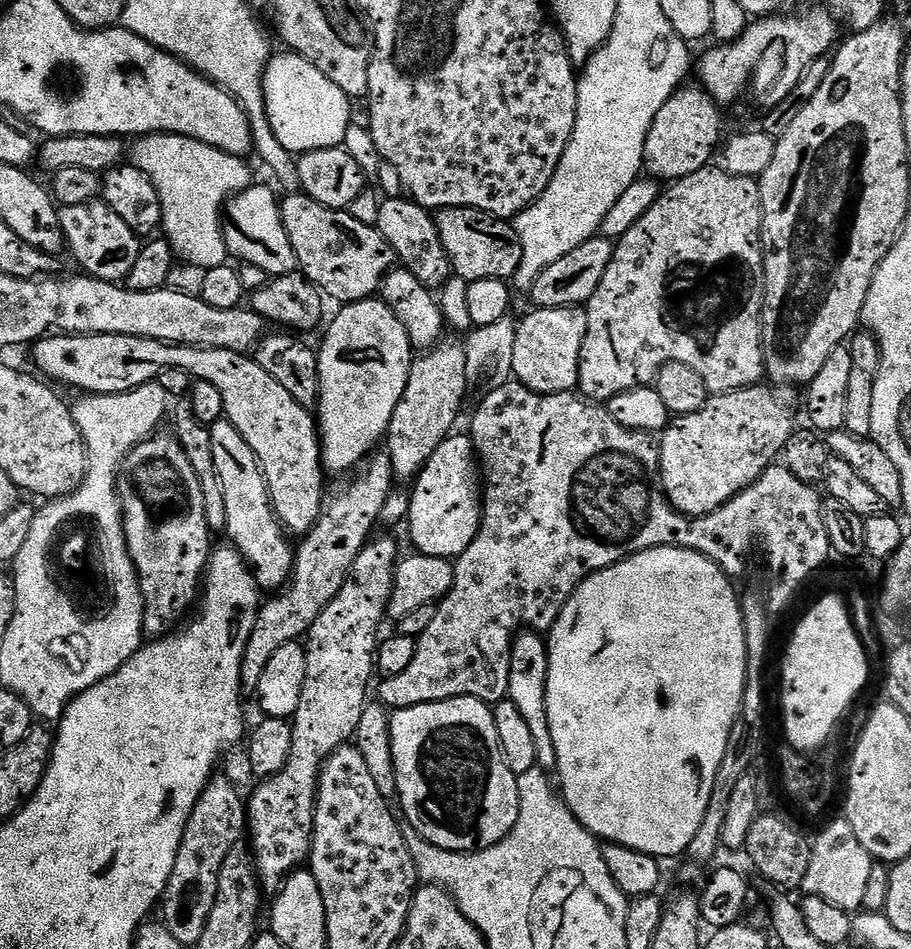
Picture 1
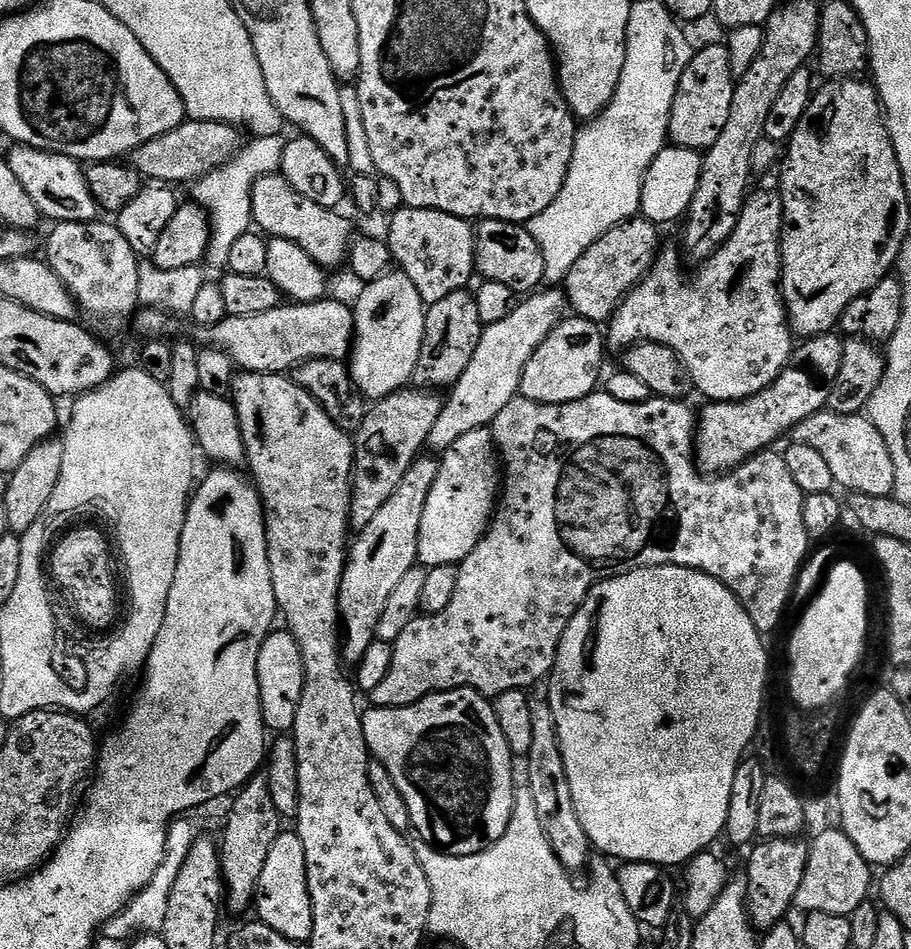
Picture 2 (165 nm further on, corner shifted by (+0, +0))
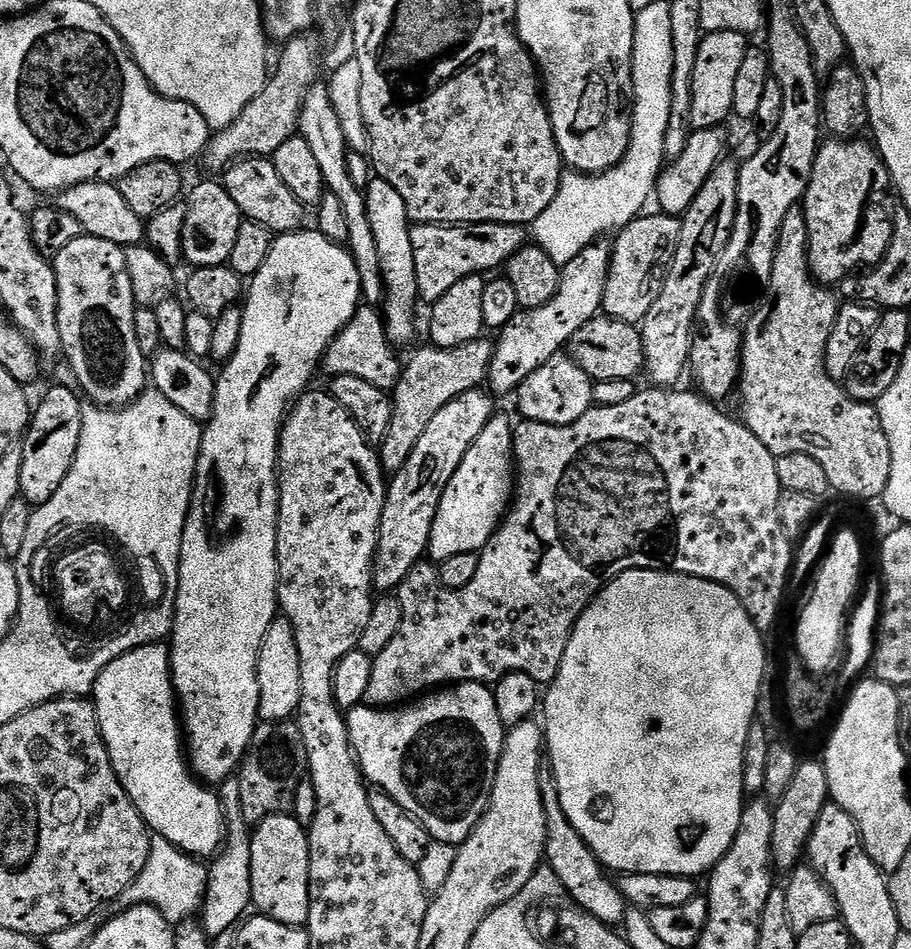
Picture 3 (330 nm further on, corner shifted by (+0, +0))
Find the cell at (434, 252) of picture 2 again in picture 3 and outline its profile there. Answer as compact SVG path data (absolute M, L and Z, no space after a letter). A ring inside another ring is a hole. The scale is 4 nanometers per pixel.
M412 224L410 246L414 250L420 300L431 306L462 278L488 274L499 264L507 265L508 259L525 247L524 232L515 224Z

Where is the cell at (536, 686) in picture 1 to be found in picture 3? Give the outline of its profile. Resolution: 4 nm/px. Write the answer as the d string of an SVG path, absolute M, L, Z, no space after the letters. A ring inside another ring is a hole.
M544 774L540 777L540 789L542 790L542 806L546 810L546 842L544 843L544 860L546 867L554 870L561 889L566 893L575 907L583 912L589 912L598 922L609 926L620 926L624 923L624 915L629 908L629 903L620 893L617 881L606 871L603 864L586 846L586 842L578 830L566 818L562 810L562 802L558 798L556 781L551 775Z

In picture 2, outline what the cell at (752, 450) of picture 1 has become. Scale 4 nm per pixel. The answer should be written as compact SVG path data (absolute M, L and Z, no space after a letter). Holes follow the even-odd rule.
M835 331L824 332L803 341L795 349L783 374L766 390L745 400L717 400L699 409L696 421L696 467L704 474L723 474L744 464L759 452L771 449L779 436L803 425L814 414L825 411L830 386L842 364L844 340Z

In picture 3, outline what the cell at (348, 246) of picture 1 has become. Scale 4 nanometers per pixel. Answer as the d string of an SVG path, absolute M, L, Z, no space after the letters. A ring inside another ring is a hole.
M249 156L243 160L237 160L223 173L222 183L230 198L238 202L238 210L247 219L266 226L274 234L301 231L300 219L306 212L305 205L300 204L298 198L290 194L286 182L278 178L278 170L274 170L271 159L263 156Z

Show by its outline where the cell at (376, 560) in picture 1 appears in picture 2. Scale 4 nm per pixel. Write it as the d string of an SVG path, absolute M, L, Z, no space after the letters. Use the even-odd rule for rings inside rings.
M426 454L416 459L410 470L406 470L406 478L402 478L398 490L390 494L382 510L378 510L378 515L365 528L359 529L357 536L360 537L351 541L338 594L342 656L349 665L359 664L366 650L370 650L370 646L377 640L376 631L382 610L386 610L391 592L398 587L398 581L406 575L406 570L417 567L422 510L426 510L426 498L430 498L430 486L434 486L434 478L438 478L439 469L439 459Z

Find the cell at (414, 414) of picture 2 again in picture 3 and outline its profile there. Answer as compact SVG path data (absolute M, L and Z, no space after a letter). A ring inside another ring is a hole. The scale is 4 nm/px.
M491 339L471 340L453 348L427 347L418 349L409 360L406 360L400 381L390 392L392 398L390 430L386 430L386 438L378 446L380 465L388 474L402 470L406 458L414 454L418 438L422 438L426 426L430 426L430 421L438 415L438 410L442 410L442 406L446 406L446 402L454 402L454 398L462 394L477 391L488 379L494 347Z

